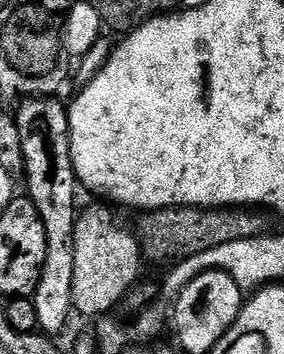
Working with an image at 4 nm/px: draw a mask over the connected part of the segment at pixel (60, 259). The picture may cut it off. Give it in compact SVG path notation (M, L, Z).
M39 118L31 126L32 134L29 133L23 139L24 168L26 170L25 183L27 182L26 197L31 198L37 206L37 212L43 221L47 233L47 247L41 255L41 273L38 277L38 286L33 293L35 300L35 318L39 321L38 329L48 336L59 336L67 326L67 317L73 314L73 276L75 275L75 197L81 191L81 183L75 176L75 160L69 153L66 141L59 138L51 138L47 131L47 122Z

